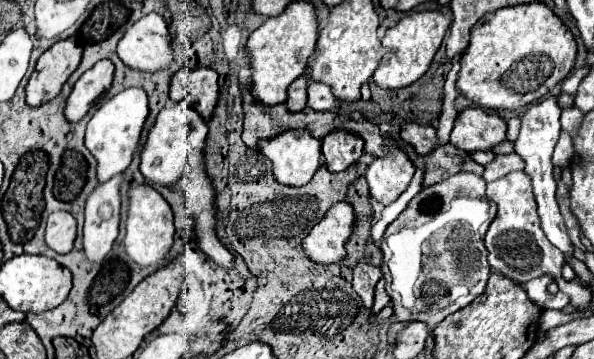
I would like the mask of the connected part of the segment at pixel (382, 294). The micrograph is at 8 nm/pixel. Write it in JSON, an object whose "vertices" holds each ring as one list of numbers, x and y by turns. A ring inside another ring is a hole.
{"vertices":[[384,278,376,284,376,296,374,296,374,306,372,306,372,312,374,314,378,314,386,304,390,302,390,296,386,294,386,290,384,290]]}

